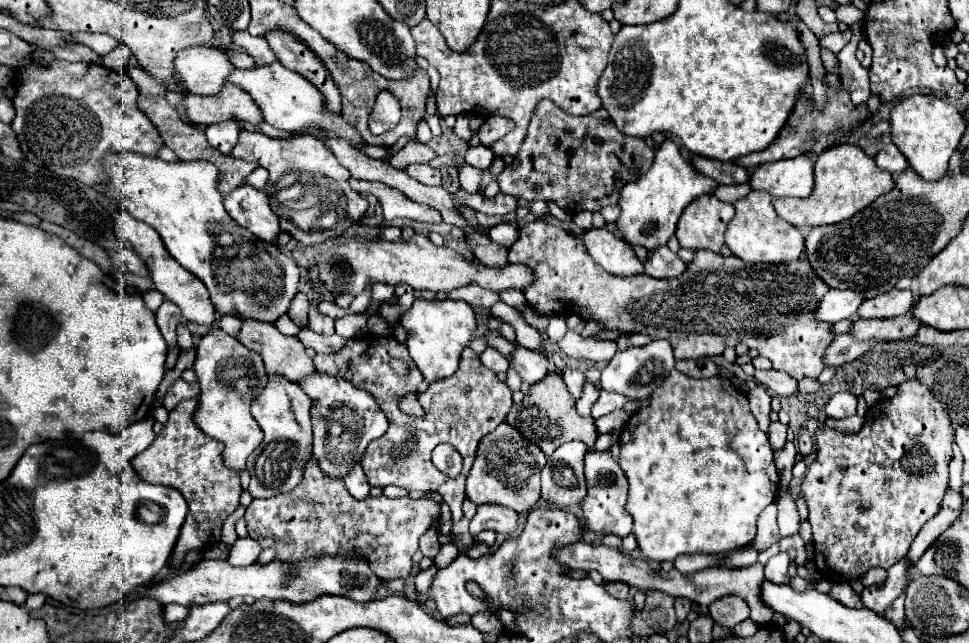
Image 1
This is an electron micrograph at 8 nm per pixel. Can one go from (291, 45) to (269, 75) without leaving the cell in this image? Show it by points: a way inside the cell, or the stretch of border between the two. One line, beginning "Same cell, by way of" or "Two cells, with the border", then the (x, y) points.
Two cells, with the border (278, 61), (285, 68), (290, 68), (300, 75), (306, 76), (307, 80), (315, 84), (323, 95)

